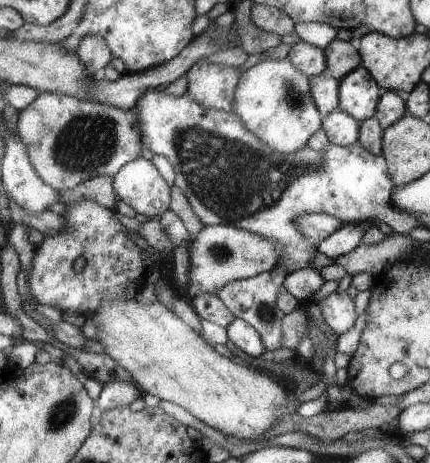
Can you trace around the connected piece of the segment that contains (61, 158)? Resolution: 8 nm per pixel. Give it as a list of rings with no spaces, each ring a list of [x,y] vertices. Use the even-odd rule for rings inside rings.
[[[42,92],[26,109],[18,111],[16,131],[26,145],[28,159],[38,177],[52,189],[60,191],[72,189],[78,183],[96,176],[114,177],[122,166],[140,157],[143,141],[136,121],[137,113],[132,109],[124,111],[114,106],[98,105],[59,93]]]

